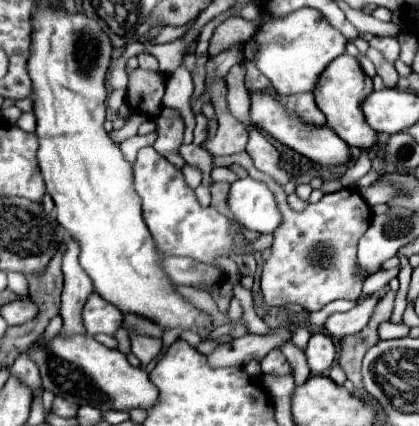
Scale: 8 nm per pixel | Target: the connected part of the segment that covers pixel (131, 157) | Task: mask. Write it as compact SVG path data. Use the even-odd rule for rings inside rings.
M157 131L147 133L147 135L135 135L135 137L131 137L131 139L125 139L125 143L121 143L119 147L121 147L121 153L125 155L125 159L127 159L129 163L135 163L137 151L143 149L143 147L147 147L147 145L153 145L155 139L157 139Z

